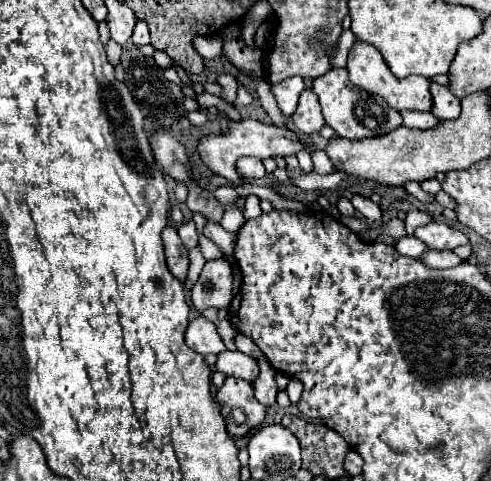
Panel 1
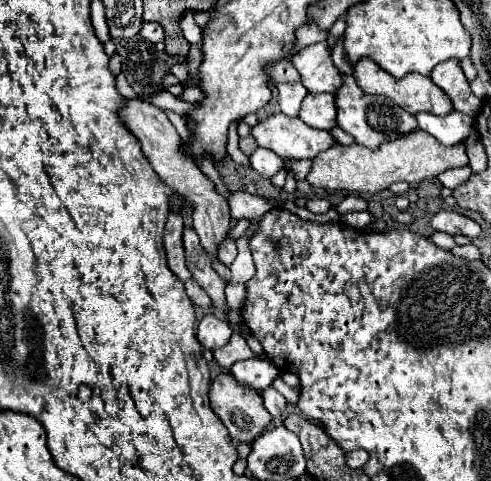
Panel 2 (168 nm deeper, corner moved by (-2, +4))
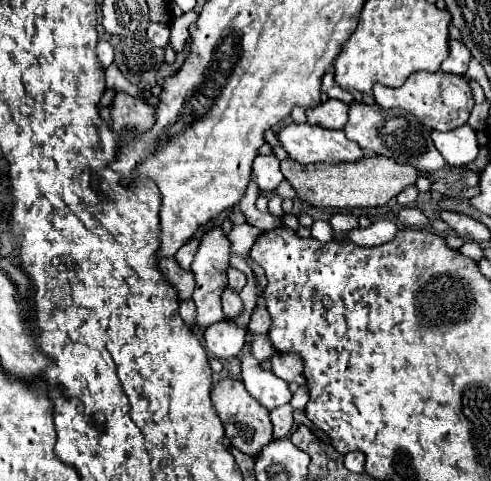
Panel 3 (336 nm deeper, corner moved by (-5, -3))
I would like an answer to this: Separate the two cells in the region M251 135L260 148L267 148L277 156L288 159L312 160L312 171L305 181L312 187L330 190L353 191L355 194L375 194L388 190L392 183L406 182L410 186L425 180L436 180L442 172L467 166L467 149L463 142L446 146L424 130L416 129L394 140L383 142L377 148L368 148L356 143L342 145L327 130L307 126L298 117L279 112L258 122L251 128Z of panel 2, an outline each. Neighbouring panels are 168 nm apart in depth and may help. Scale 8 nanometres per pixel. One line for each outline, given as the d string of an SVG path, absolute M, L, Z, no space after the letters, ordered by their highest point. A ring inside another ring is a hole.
M281 111L258 122L251 130L258 147L293 160L313 160L319 152L335 144L335 138L327 130L307 126L300 118Z
M420 129L403 134L394 140L383 142L377 148L368 148L356 143L343 146L340 142L335 141L331 148L319 152L319 155L314 157L312 171L306 176L305 181L312 187L319 187L322 191L326 191L325 188L330 188L330 190L342 190L342 193L353 191L355 194L375 194L388 190L392 183L406 182L410 186L415 186L425 180L436 180L437 176L444 171L467 166L469 159L466 151L464 141L446 146L428 132Z

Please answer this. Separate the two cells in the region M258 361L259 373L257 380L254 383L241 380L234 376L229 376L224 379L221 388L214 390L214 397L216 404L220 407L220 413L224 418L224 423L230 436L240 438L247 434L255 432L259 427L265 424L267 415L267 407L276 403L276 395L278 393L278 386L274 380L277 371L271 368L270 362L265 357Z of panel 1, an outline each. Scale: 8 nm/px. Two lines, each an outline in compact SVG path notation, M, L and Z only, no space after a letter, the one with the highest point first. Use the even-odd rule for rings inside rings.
M265 357L260 358L258 361L259 373L257 380L253 383L253 392L259 404L264 407L272 406L276 403L276 395L278 393L278 386L274 380L277 371L271 368L270 362Z
M229 376L214 397L230 436L246 436L265 424L267 407L255 398L253 383Z

